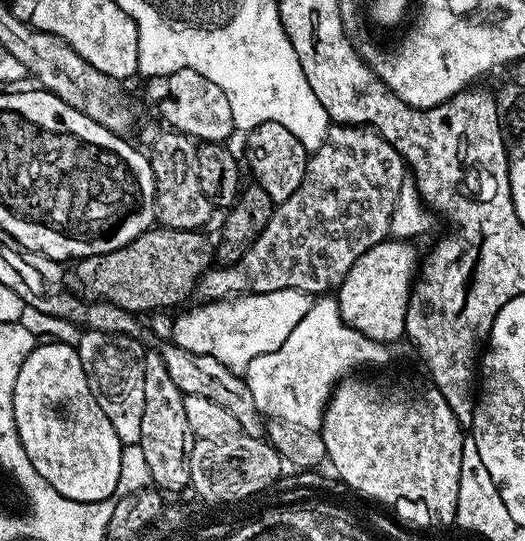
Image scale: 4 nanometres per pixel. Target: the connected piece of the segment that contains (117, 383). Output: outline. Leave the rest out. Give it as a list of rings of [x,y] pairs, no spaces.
[[[85,330],[78,342],[82,369],[86,369],[86,381],[102,405],[102,413],[110,417],[114,433],[118,433],[121,444],[139,444],[142,437],[142,409],[146,406],[144,368],[145,344],[129,335]]]

